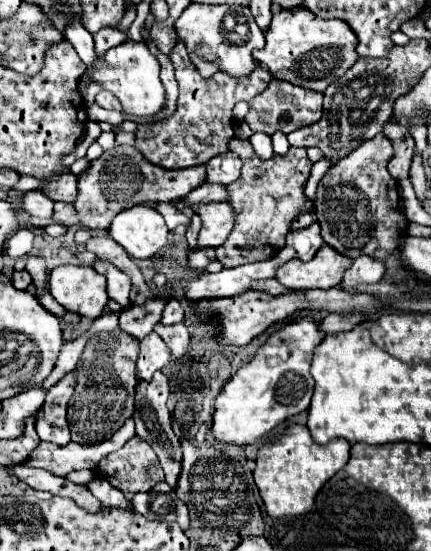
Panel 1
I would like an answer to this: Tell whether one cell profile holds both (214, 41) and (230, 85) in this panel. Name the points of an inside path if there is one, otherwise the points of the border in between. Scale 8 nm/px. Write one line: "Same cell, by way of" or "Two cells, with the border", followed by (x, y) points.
Two cells, with the border (192, 59), (204, 78), (212, 77), (213, 73), (219, 71), (227, 72), (232, 76), (245, 76), (252, 72), (253, 67)

